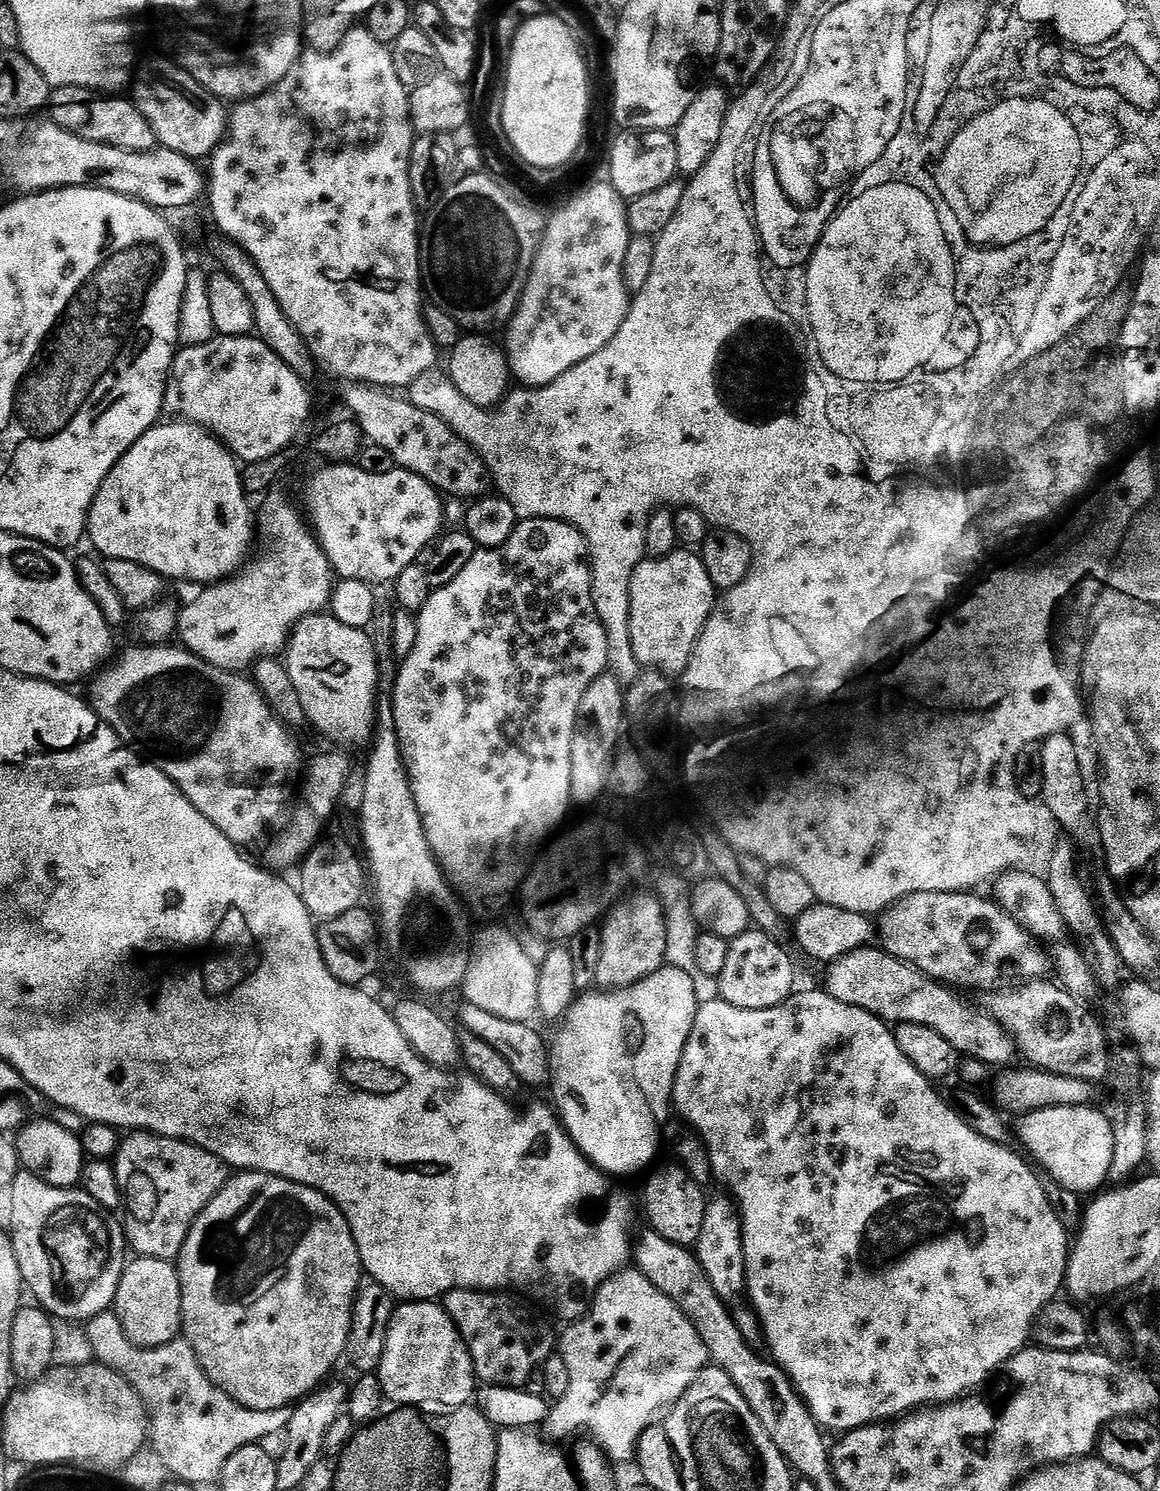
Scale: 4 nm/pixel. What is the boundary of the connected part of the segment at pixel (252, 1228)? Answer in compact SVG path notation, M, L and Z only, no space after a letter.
M245 1172L233 1175L224 1183L224 1189L200 1211L178 1257L178 1271L182 1286L183 1335L196 1352L202 1370L230 1398L250 1410L265 1412L288 1408L315 1393L320 1383L328 1376L328 1371L345 1355L348 1335L352 1325L352 1306L356 1303L356 1291L360 1285L362 1265L354 1234L340 1213L339 1206L318 1188L307 1188L305 1184L295 1184L281 1176L271 1176L265 1172Z

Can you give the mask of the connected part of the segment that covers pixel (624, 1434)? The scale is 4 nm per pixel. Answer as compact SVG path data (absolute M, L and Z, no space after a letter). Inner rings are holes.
M622 1270L607 1280L597 1290L587 1316L569 1323L564 1336L562 1332L559 1337L558 1355L566 1358L566 1367L570 1369L570 1391L566 1398L549 1407L542 1425L543 1435L552 1442L560 1442L556 1440L564 1440L575 1432L589 1432L587 1435L617 1465L637 1459L640 1435L661 1413L678 1403L710 1364L708 1348L686 1314L682 1314L682 1310L678 1310L678 1306L639 1270L628 1271Z

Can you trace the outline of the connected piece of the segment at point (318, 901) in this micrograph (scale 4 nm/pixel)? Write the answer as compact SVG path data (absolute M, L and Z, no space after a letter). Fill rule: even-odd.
M324 838L299 865L298 891L313 920L323 922L342 918L342 914L361 907L363 900L360 899L364 896L364 880L366 884L366 864L361 853L357 852L344 840Z

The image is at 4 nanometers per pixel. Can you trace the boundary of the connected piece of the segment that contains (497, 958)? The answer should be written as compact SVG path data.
M501 925L492 926L484 927L475 939L471 964L460 987L463 1001L506 1021L531 1023L539 1013L539 965L524 953L515 935Z

